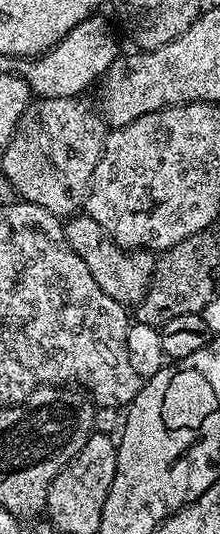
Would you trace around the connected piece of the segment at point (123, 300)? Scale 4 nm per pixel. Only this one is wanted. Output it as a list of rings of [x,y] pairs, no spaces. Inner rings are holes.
[[[72,215],[64,225],[64,234],[70,247],[90,267],[90,275],[94,275],[94,283],[110,295],[119,305],[135,307],[143,301],[150,287],[152,272],[156,266],[157,254],[147,249],[123,249],[112,236],[94,219],[87,215]]]

